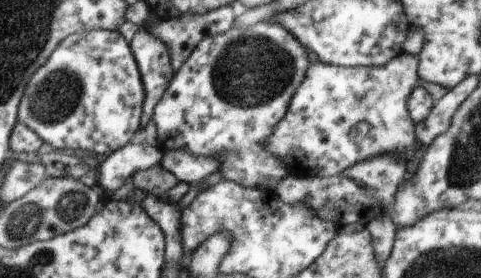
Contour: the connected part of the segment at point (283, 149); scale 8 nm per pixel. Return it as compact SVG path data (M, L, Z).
M401 52L382 66L345 67L337 64L313 63L307 70L303 83L291 98L286 116L275 126L265 149L275 157L282 157L288 171L300 176L328 178L359 162L381 155L400 156L406 163L415 159L417 151L414 121L407 107L408 95L418 85L419 58Z

